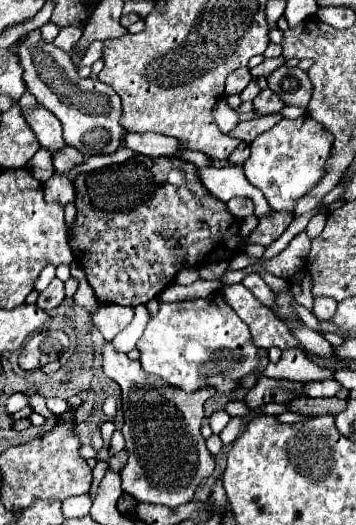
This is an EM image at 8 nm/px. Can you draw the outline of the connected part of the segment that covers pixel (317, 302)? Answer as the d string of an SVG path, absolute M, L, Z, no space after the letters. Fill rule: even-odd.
M316 296L314 298L314 314L320 320L328 322L328 318L332 316L332 310L336 310L336 300L332 300L328 296Z

